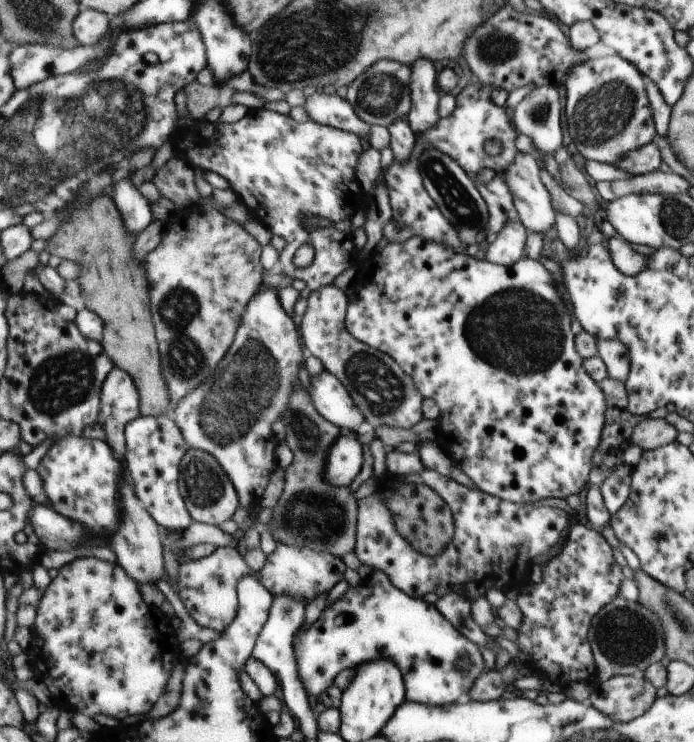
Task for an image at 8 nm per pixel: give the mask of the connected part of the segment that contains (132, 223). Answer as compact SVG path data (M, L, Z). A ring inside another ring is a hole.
M121 180L115 184L115 202L121 206L121 214L125 214L125 222L129 222L129 230L135 234L143 232L154 222L153 210L147 198L139 192L139 188L131 180Z

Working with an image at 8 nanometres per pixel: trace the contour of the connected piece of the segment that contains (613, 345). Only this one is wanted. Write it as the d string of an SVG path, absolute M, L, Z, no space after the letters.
M596 340L597 356L603 362L607 377L621 383L629 373L629 358L619 340Z

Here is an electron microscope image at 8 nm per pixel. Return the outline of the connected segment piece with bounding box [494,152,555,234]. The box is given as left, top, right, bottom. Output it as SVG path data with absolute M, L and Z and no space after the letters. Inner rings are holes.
M517 152L514 154L513 162L503 170L503 174L494 176L503 176L501 180L507 184L505 188L511 192L513 198L513 208L517 212L518 221L523 224L522 228L528 233L541 234L553 227L553 209L550 204L550 195L539 180L540 167L531 154Z

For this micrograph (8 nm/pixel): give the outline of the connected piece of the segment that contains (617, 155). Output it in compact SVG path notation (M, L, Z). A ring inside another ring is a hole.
M619 55L583 58L566 75L564 94L567 133L585 161L614 165L633 148L648 145L655 134L643 78Z

